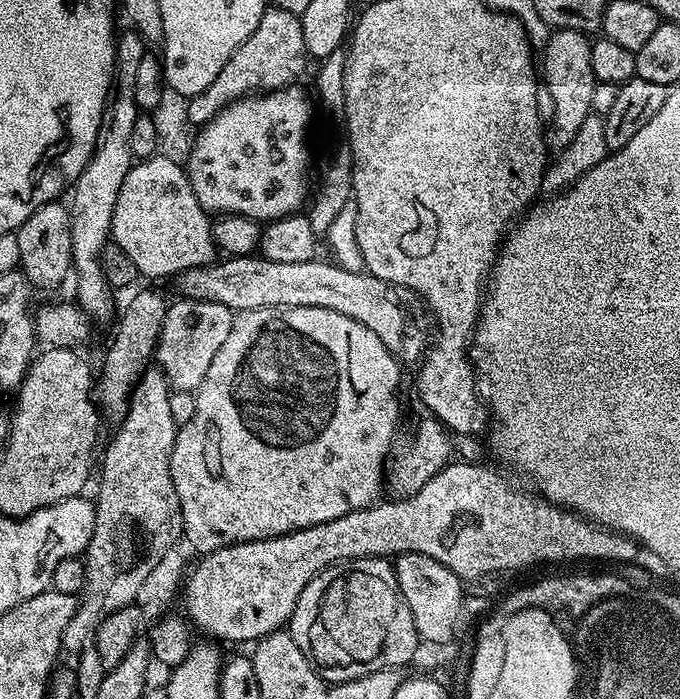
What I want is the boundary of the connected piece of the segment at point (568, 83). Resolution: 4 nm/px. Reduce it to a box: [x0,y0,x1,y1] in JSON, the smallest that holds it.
[542,28,597,154]

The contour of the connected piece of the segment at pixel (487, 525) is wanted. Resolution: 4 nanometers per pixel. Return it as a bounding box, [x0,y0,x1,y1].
[182,462,642,644]

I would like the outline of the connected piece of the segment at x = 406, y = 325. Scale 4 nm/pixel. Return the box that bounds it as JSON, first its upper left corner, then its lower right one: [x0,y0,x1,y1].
[178,254,434,366]

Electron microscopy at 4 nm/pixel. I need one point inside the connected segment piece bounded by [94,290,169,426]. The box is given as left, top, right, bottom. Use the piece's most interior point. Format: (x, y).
(133, 347)

